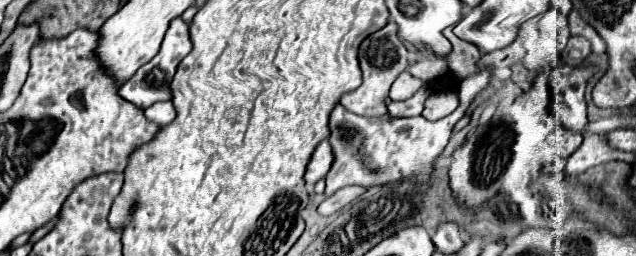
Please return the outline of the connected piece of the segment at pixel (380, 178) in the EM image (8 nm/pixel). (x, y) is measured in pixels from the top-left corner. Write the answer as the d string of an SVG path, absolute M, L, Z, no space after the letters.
M488 69L480 71L478 75L464 79L458 87L460 91L460 107L440 121L428 121L422 115L406 117L406 119L392 119L390 115L384 117L360 117L346 111L338 105L330 115L330 143L334 149L334 163L326 175L326 189L324 195L330 197L338 189L346 185L384 185L408 177L416 177L418 183L430 181L430 173L434 167L434 159L446 147L452 127L458 119L464 117L466 107L472 103L478 91L482 91L492 73Z

